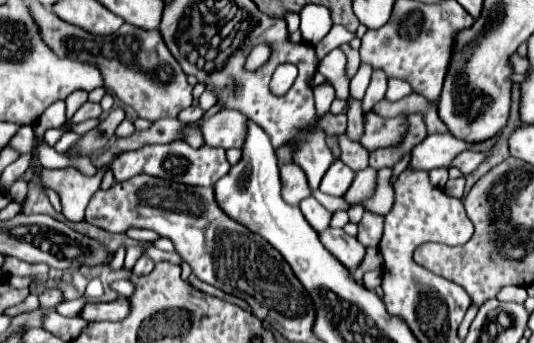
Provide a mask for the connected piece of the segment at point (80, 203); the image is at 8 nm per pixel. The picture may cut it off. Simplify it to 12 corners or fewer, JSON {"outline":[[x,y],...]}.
{"outline":[[36,156],[28,168],[58,192],[66,220],[84,220],[90,198],[110,166],[84,176],[72,166],[44,168]]}

